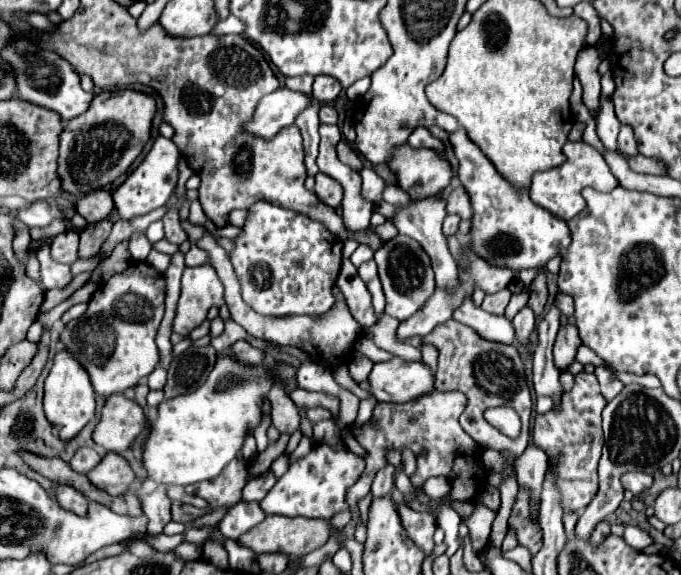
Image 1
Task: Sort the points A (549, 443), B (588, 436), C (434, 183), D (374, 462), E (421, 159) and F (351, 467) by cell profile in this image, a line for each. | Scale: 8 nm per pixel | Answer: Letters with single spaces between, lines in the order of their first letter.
A B
C E
D
F

